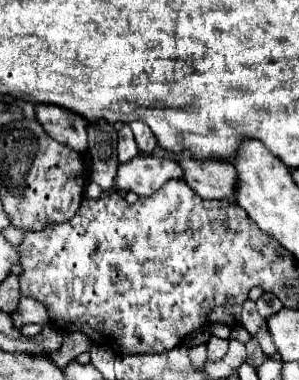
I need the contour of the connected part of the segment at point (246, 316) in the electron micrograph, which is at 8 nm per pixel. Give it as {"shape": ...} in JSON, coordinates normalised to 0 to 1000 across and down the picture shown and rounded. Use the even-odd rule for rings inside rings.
{"shape":[[[829,787],[809,808],[809,855],[823,861],[823,871],[870,903],[870,918],[883,934],[896,939],[916,939],[930,929],[930,918],[916,913],[916,897],[896,876],[896,850],[890,850],[890,834],[876,834],[863,818],[856,818],[856,797],[843,787]]]}

